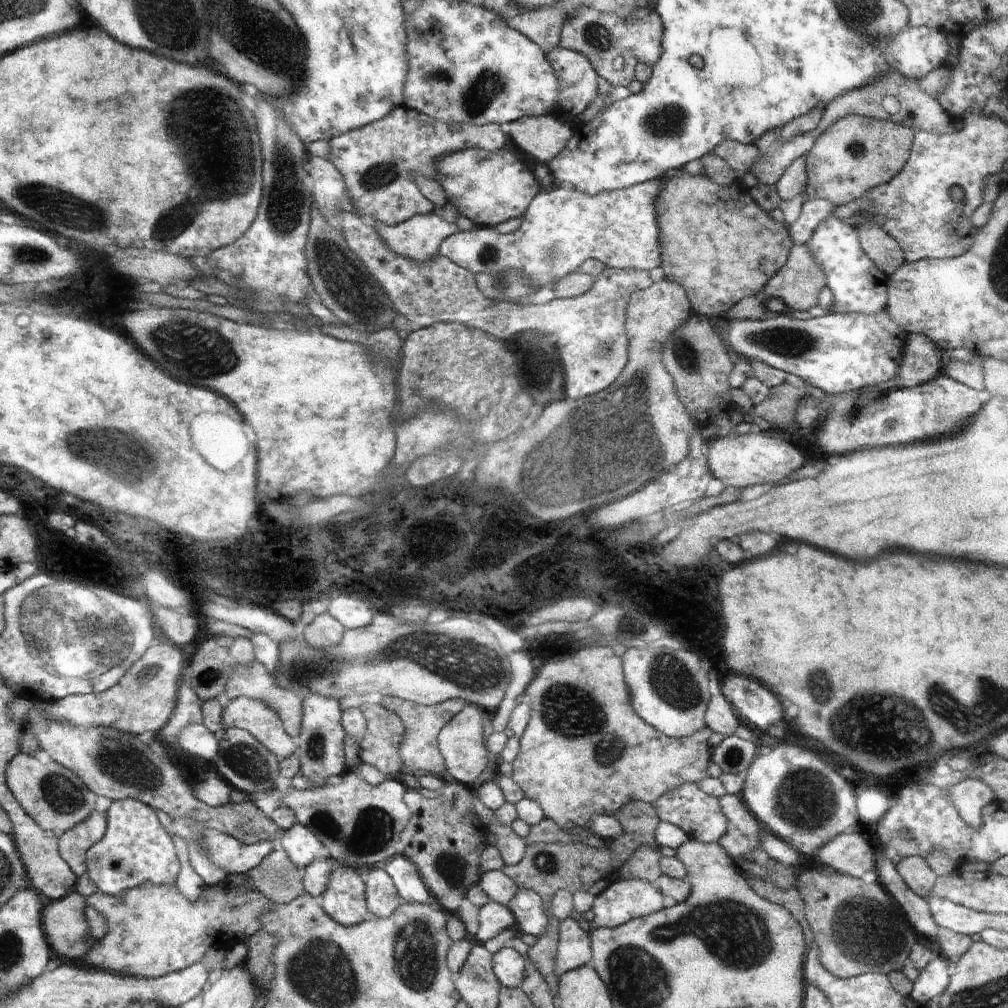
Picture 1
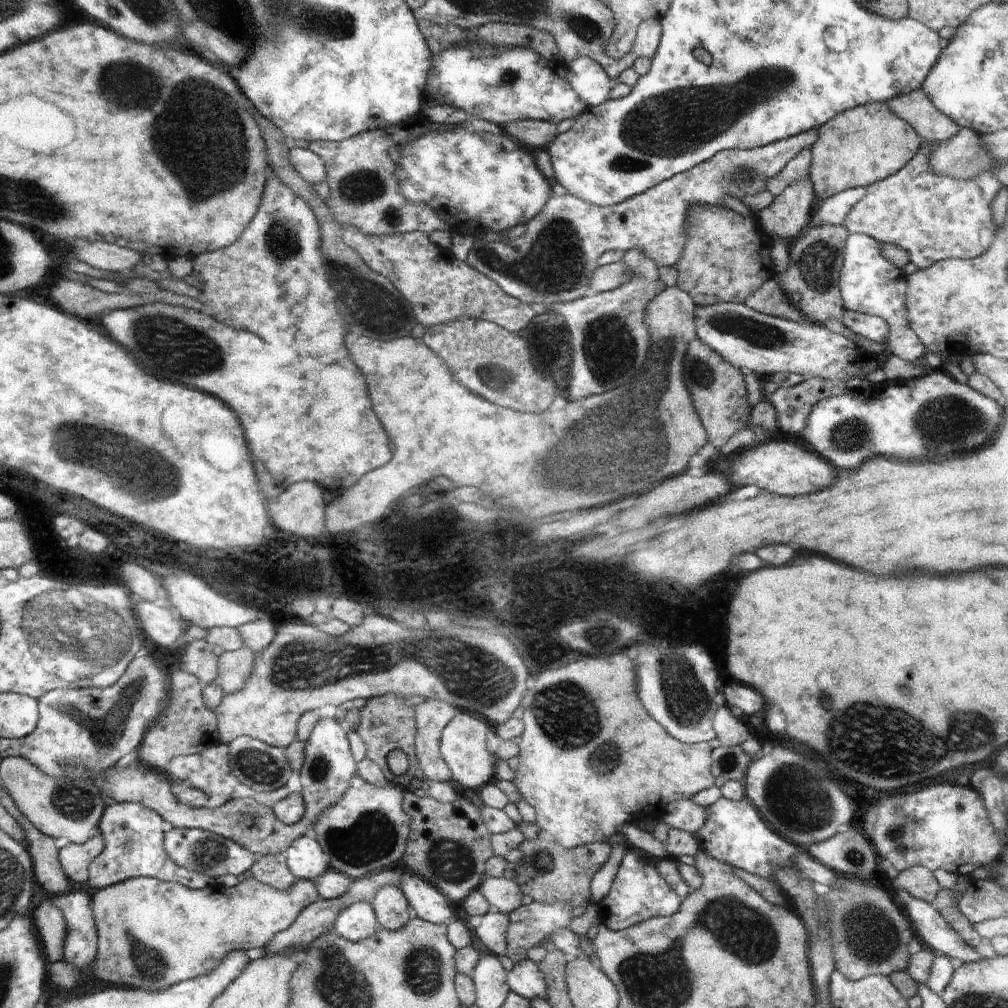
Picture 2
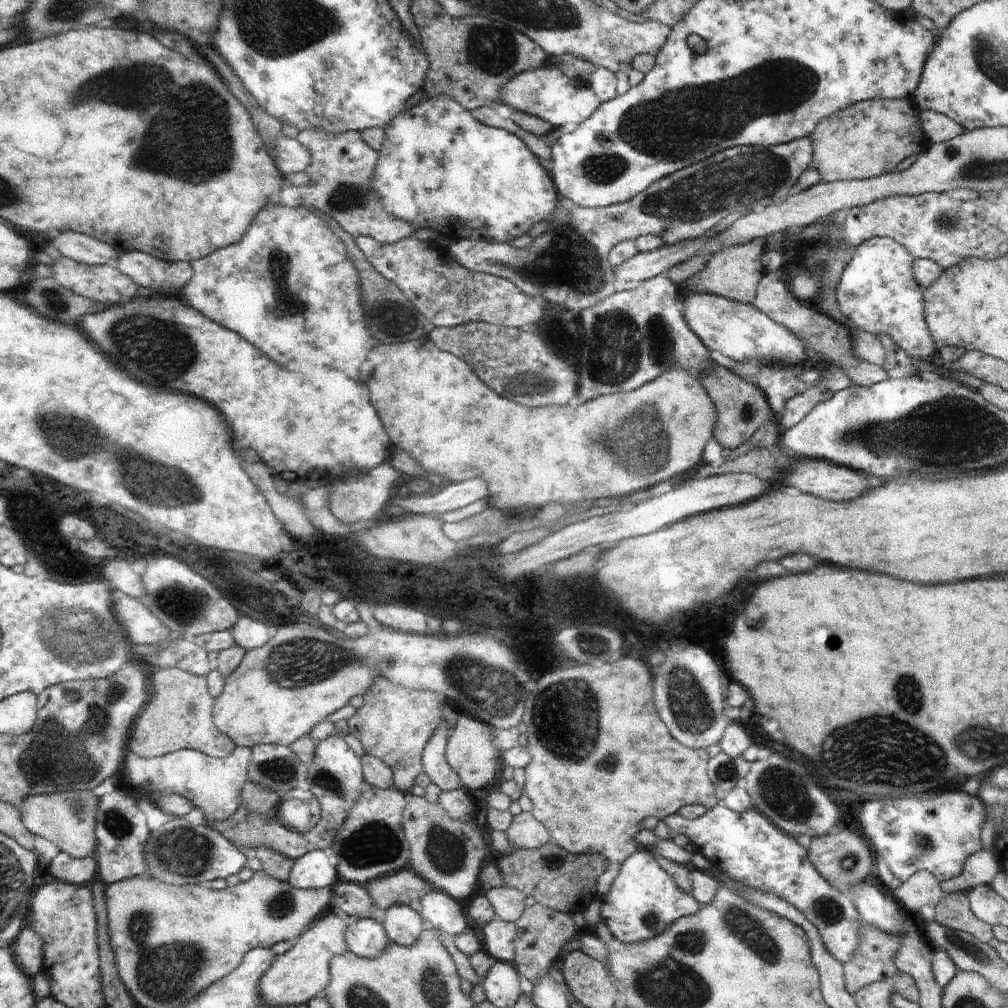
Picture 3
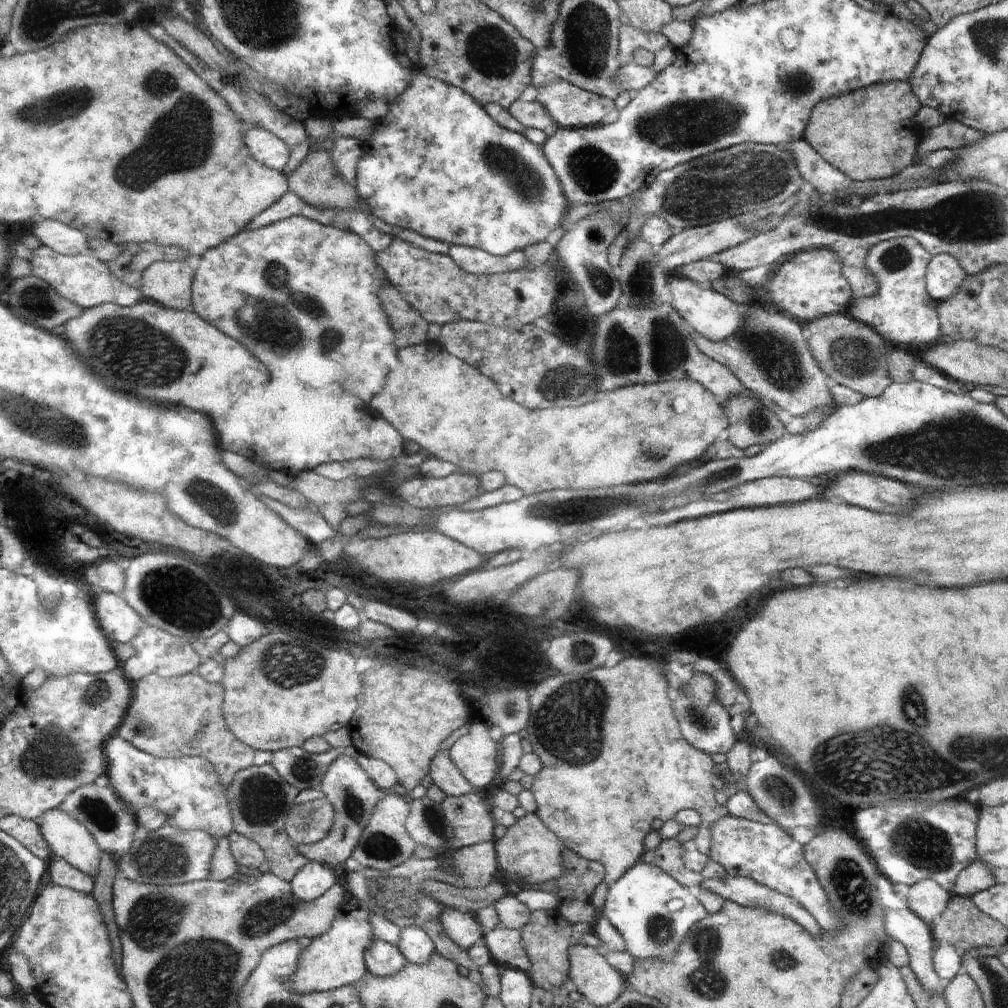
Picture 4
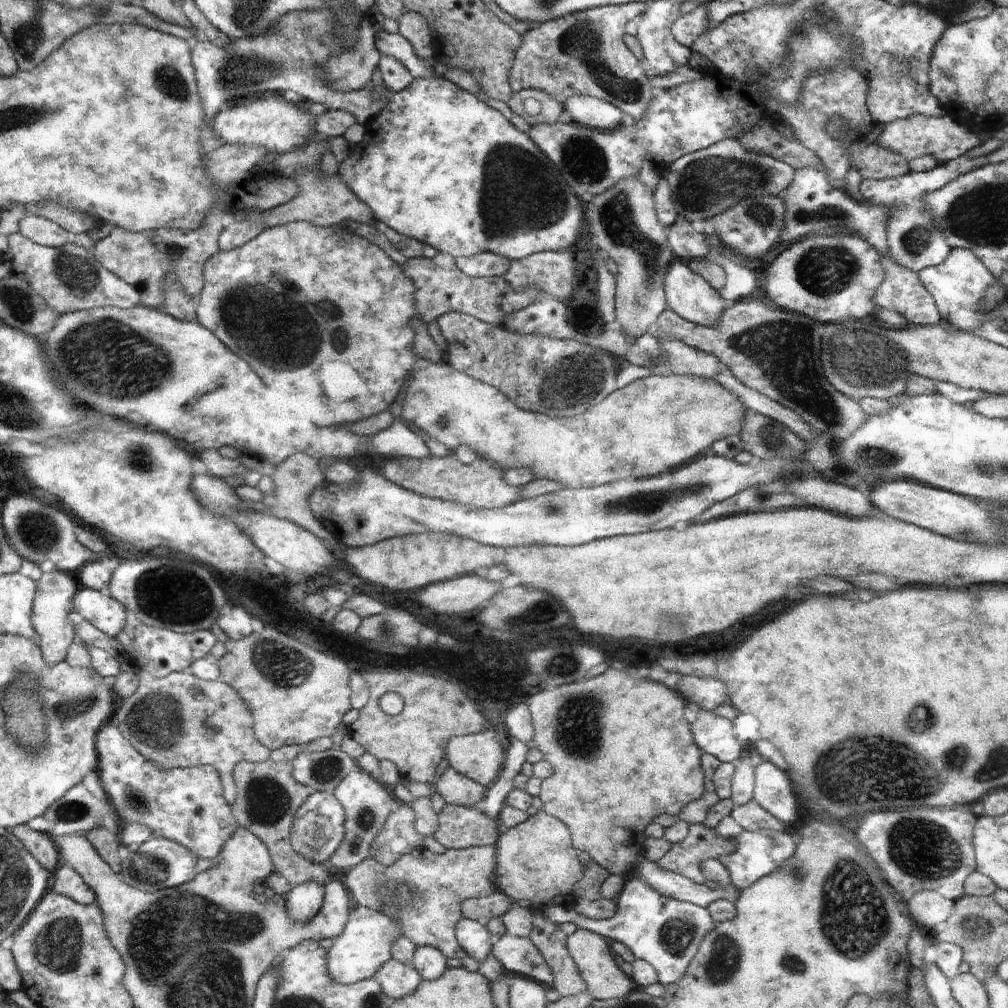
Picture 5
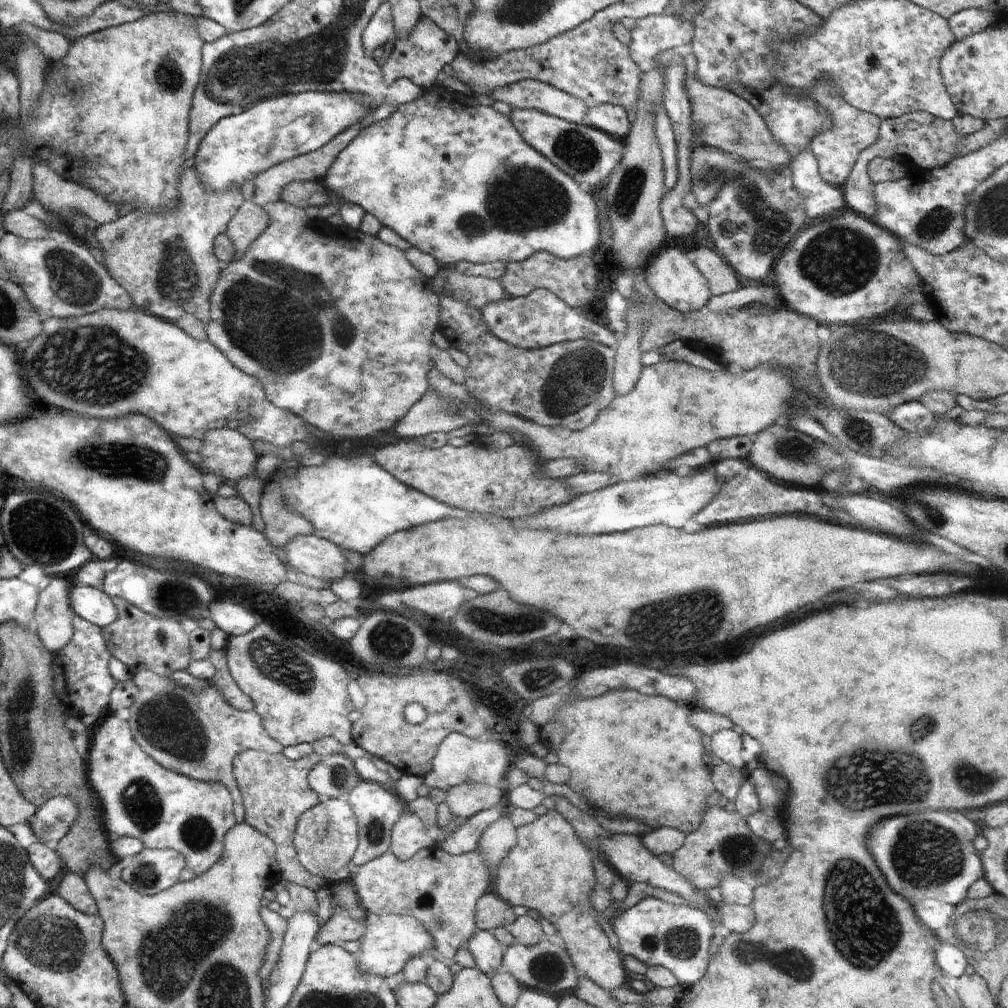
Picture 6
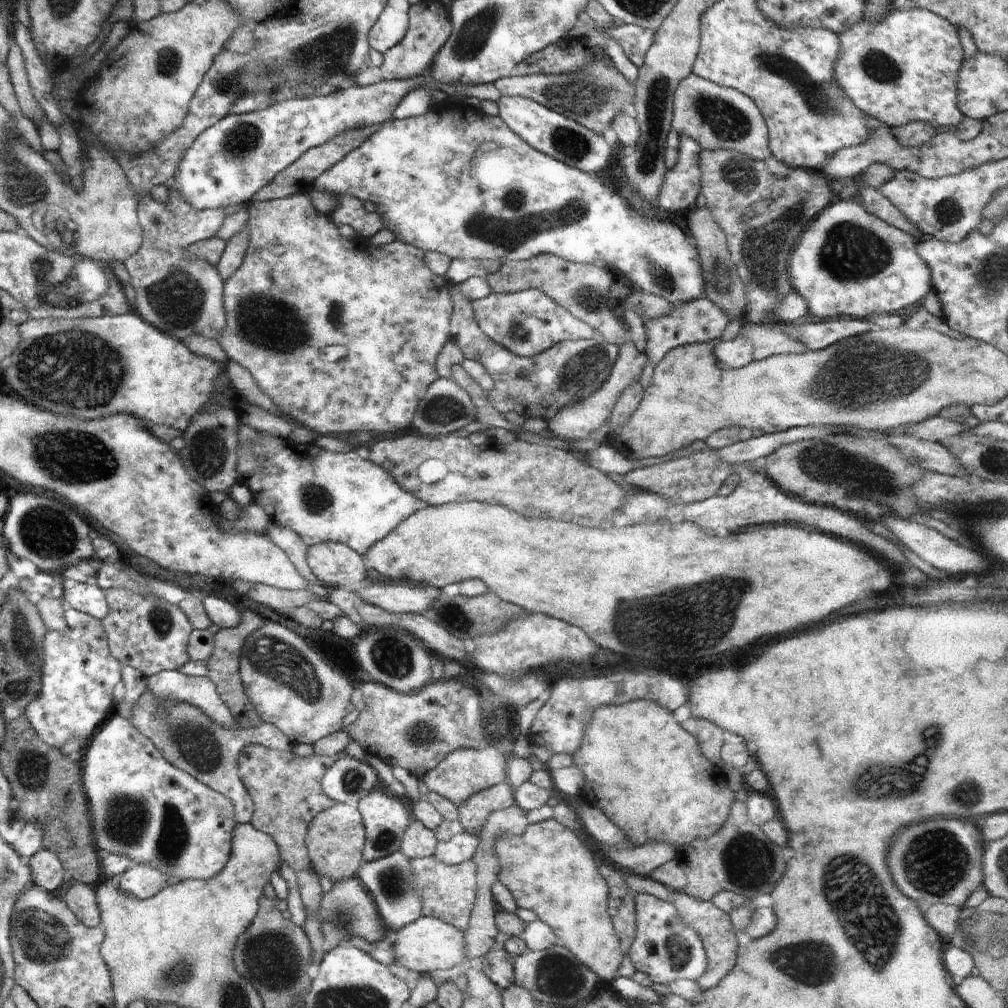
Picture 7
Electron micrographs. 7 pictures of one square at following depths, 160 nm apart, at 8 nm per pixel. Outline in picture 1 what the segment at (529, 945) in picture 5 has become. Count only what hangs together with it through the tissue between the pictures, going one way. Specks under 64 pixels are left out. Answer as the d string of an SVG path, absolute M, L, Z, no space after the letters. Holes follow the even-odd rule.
M490 900L479 908L479 929L475 936L480 942L492 940L506 928L515 929L514 916L507 906Z

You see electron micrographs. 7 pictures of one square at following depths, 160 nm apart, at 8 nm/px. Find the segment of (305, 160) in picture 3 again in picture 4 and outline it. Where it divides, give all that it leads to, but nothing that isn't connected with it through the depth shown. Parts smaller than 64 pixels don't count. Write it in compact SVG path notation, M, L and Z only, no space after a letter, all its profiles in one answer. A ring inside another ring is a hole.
M253 126L246 132L246 146L252 158L267 167L284 172L290 160L290 147L264 127Z

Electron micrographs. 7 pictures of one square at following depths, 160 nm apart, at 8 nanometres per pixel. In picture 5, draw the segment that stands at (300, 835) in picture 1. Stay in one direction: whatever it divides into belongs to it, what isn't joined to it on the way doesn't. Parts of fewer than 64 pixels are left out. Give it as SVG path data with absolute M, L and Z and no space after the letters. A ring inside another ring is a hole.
M310 881L295 885L285 896L287 910L296 923L309 923L320 910L325 898L325 887Z

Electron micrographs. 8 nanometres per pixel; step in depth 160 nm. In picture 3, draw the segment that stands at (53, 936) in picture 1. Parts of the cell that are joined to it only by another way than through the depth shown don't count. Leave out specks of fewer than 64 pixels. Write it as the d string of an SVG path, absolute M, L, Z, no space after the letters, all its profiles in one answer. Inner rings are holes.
M27 924L16 941L19 961L28 974L36 976L44 969L44 942L42 936Z

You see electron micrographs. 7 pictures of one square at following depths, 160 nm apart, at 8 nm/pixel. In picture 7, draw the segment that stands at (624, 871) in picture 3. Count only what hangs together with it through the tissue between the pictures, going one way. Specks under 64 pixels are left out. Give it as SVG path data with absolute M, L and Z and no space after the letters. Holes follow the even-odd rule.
M636 893L634 902L637 929L628 954L636 970L647 974L653 983L669 985L678 979L697 981L707 969L707 956L698 933L668 901L649 893Z

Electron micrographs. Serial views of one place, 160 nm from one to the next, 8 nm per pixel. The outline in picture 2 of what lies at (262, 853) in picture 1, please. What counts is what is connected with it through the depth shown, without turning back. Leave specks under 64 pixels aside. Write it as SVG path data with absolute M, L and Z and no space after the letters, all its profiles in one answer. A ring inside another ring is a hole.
M180 827L168 830L166 840L164 840L164 850L176 864L191 871L205 874L212 881L215 877L224 874L240 876L250 869L259 858L262 858L261 854L252 853L247 848L241 847L239 843L235 843L232 839L225 839L219 834L202 829Z

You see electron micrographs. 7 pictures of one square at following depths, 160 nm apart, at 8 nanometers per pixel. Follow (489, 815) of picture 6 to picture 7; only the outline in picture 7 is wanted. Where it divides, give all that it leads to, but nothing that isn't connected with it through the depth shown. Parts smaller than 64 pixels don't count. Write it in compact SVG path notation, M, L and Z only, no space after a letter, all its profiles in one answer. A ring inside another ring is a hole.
M468 833L454 835L451 839L440 840L433 857L444 864L454 866L470 861L476 852L479 838Z

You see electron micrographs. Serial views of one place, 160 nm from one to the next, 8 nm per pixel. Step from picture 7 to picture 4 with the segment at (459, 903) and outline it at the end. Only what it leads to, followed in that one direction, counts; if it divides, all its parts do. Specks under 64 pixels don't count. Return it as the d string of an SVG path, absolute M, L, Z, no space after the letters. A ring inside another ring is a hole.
M488 841L477 845L468 845L456 849L453 853L444 853L431 859L412 856L402 865L385 871L368 868L360 868L356 872L350 871L347 874L345 885L370 913L384 916L401 929L419 928L433 940L436 953L470 970L476 968L470 955L446 934L440 922L442 911L446 907L425 889L425 883L436 881L453 887L481 889L492 882L494 872L498 870L498 867L495 843Z

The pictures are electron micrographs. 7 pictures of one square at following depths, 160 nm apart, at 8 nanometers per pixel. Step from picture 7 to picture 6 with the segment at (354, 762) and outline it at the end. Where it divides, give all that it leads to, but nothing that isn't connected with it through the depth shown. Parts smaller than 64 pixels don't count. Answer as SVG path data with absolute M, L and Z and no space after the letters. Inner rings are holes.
M344 753L323 758L307 777L310 788L320 798L342 800L362 780L353 761Z

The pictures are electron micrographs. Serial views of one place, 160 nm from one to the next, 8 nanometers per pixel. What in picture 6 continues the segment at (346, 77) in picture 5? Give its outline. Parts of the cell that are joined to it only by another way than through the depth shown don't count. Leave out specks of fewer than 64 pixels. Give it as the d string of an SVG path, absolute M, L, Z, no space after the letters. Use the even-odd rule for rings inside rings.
M390 4L379 6L378 12L371 18L370 24L363 30L363 45L367 53L372 56L377 48L383 48L388 40L396 38Z

